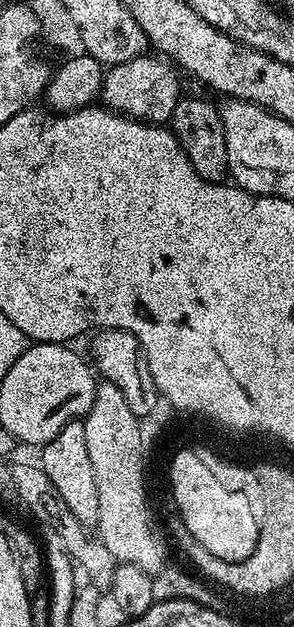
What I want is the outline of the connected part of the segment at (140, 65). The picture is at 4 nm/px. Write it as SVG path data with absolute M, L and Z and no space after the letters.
M146 53L131 61L112 64L106 70L100 102L119 115L140 119L143 123L165 125L175 113L175 105L183 97L180 78L178 68L170 60L157 53Z

